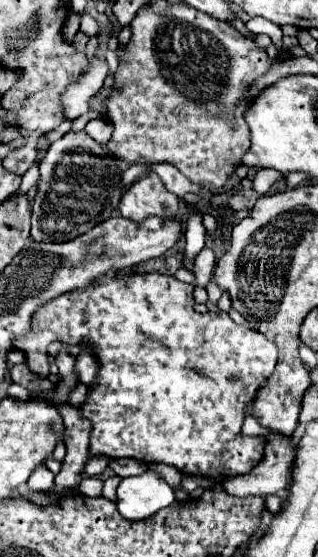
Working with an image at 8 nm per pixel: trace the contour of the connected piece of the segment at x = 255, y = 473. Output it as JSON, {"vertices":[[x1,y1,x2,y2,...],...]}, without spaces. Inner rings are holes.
{"vertices":[[265,431,263,435,267,435,267,447,261,463,257,463,247,475,225,479,225,489,229,495,273,495,289,487,291,467,295,459,291,437,287,439,287,435,279,435,277,431]]}

